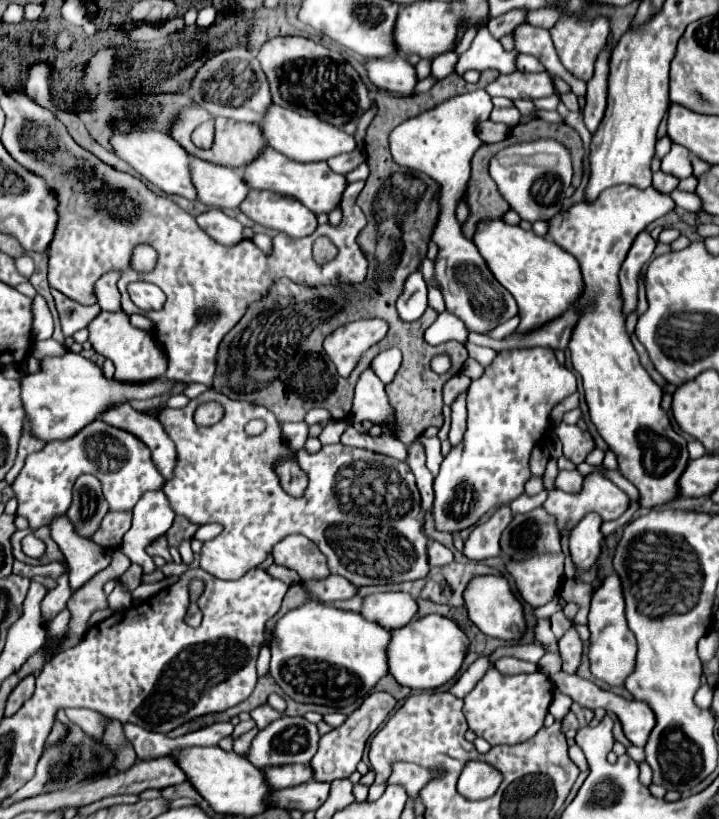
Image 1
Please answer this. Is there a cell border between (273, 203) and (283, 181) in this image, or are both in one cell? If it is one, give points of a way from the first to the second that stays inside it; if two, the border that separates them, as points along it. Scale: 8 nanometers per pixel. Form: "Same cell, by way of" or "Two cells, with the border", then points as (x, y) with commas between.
Two cells, with the border (252, 189), (270, 190), (283, 196), (292, 196), (309, 208), (313, 214), (317, 215)

